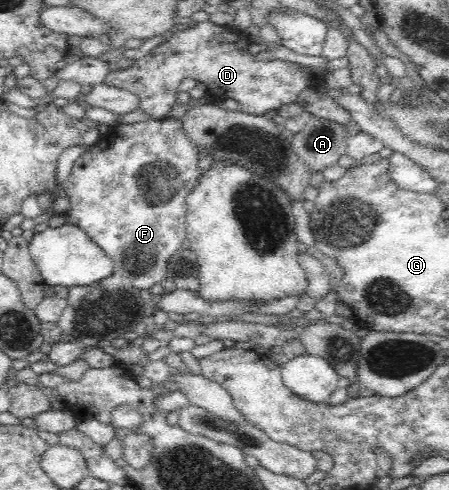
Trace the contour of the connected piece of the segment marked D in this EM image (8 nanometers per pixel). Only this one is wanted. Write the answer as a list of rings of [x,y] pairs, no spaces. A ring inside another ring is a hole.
[[[210,21],[192,24],[187,30],[173,34],[167,42],[154,48],[145,57],[136,60],[130,70],[115,72],[111,68],[104,83],[118,89],[123,89],[137,97],[137,109],[143,114],[149,116],[149,121],[164,121],[171,116],[171,109],[178,104],[177,95],[180,91],[180,84],[185,78],[193,78],[197,83],[203,83],[207,86],[211,94],[217,98],[233,98],[237,100],[239,109],[247,114],[263,115],[269,110],[281,110],[287,104],[297,102],[299,92],[305,88],[314,87],[312,83],[306,80],[306,77],[293,63],[282,60],[270,60],[269,62],[255,62],[249,55],[247,47],[252,41],[239,31],[233,30],[231,26],[217,26]]]

